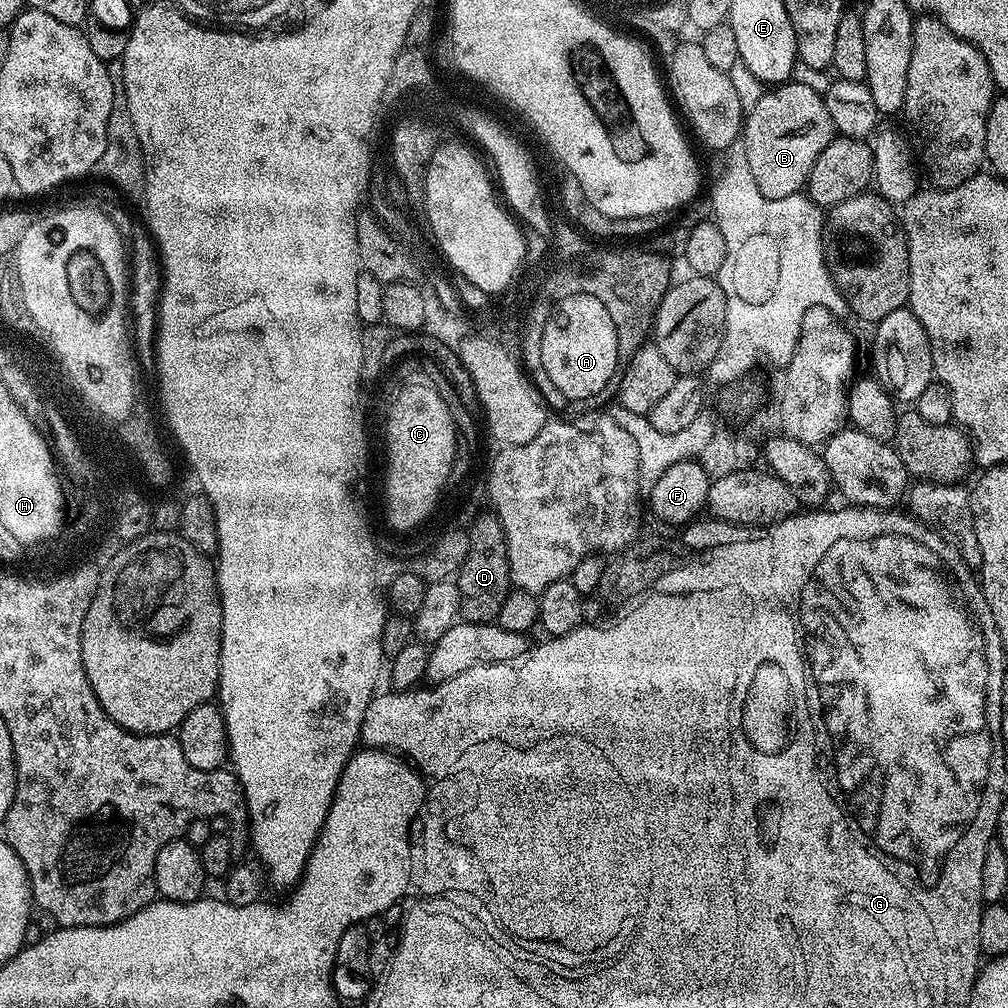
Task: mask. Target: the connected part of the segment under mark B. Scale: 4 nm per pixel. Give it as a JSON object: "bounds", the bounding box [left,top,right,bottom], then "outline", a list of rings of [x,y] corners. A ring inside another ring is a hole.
{"bounds":[742,80,835,201],"outline":[[[791,80],[761,93],[756,106],[745,115],[742,154],[762,196],[777,201],[797,195],[807,185],[818,154],[829,145],[835,132],[824,97],[817,89]]]}

